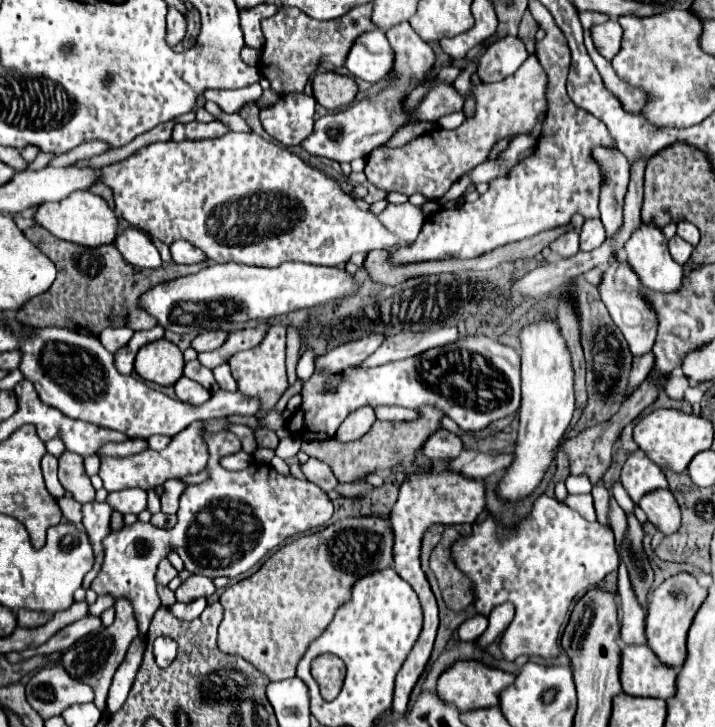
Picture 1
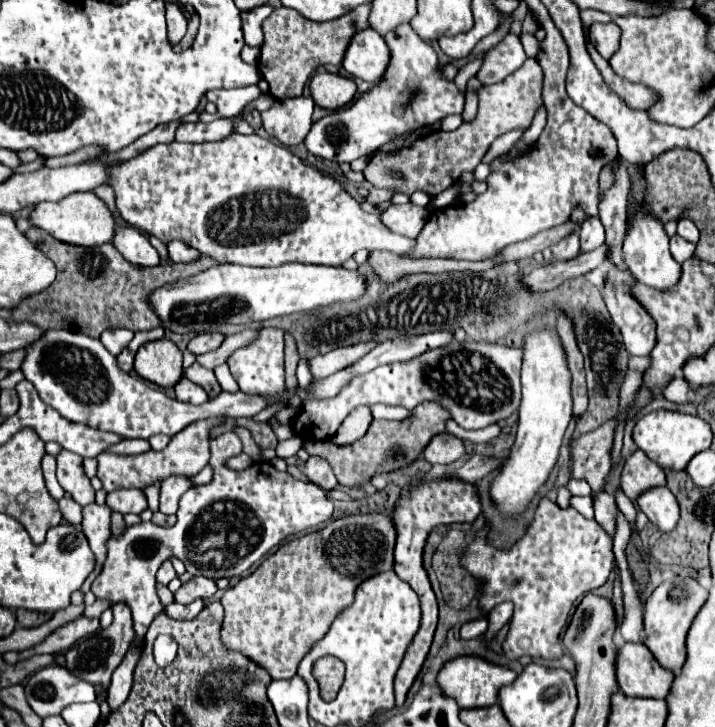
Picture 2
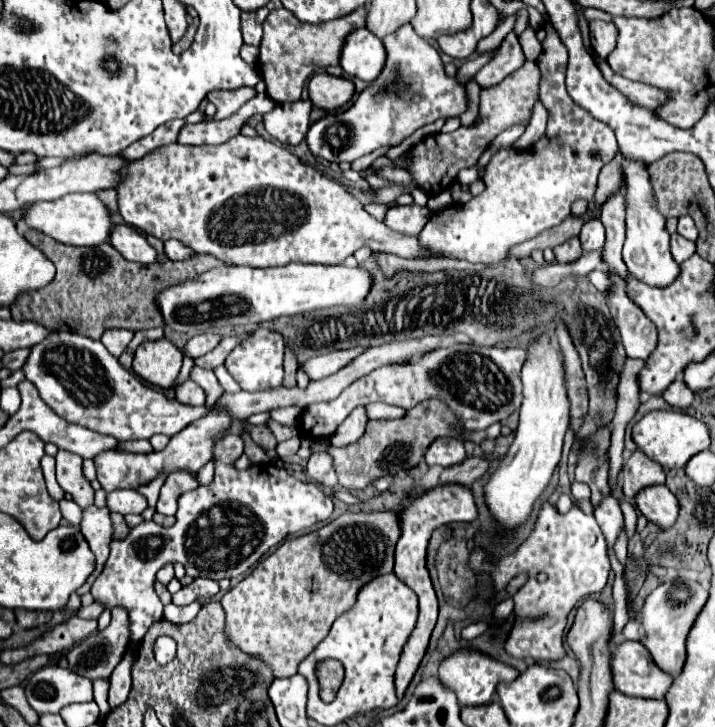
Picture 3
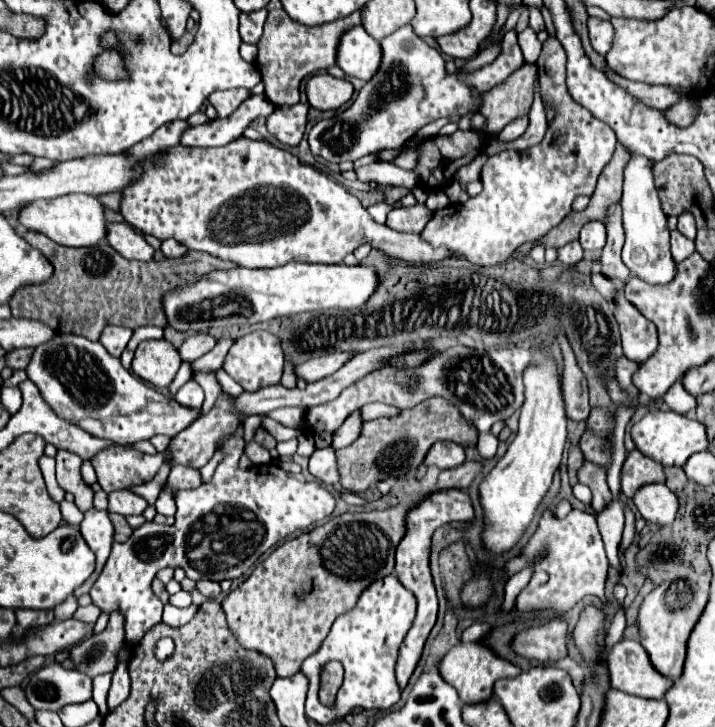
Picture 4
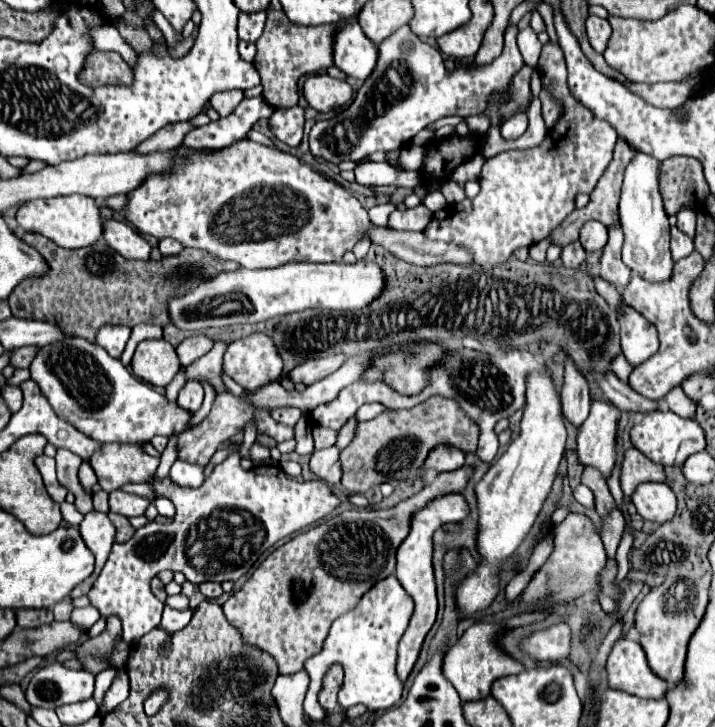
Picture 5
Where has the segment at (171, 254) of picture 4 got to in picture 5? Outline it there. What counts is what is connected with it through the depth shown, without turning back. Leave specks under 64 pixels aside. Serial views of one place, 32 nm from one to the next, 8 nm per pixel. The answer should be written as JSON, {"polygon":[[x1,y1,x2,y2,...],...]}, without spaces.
{"polygon":[[164,238,164,240,160,240,158,248,160,248,162,256,178,256,178,254,184,250,184,246,182,246,180,242,172,240,172,238]]}

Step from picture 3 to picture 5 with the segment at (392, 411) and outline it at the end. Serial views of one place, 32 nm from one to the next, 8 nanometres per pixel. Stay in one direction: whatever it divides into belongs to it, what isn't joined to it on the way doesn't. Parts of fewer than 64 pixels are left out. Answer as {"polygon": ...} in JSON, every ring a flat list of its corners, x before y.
{"polygon":[[364,404,358,412,356,412,356,418,358,418,358,422,364,422,364,420,370,420,370,418,376,418,378,414,382,414,382,412,386,412,388,408,386,406,382,406,382,404]]}

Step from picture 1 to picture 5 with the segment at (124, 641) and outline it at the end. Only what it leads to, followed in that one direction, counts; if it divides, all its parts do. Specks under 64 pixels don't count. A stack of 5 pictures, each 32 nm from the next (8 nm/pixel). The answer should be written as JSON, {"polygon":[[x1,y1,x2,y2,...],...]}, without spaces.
{"polygon":[[110,616,106,630,100,636,90,638,84,644,80,644,74,652,86,672,100,674,112,668,110,656,120,640,122,640,122,622,118,616]]}

